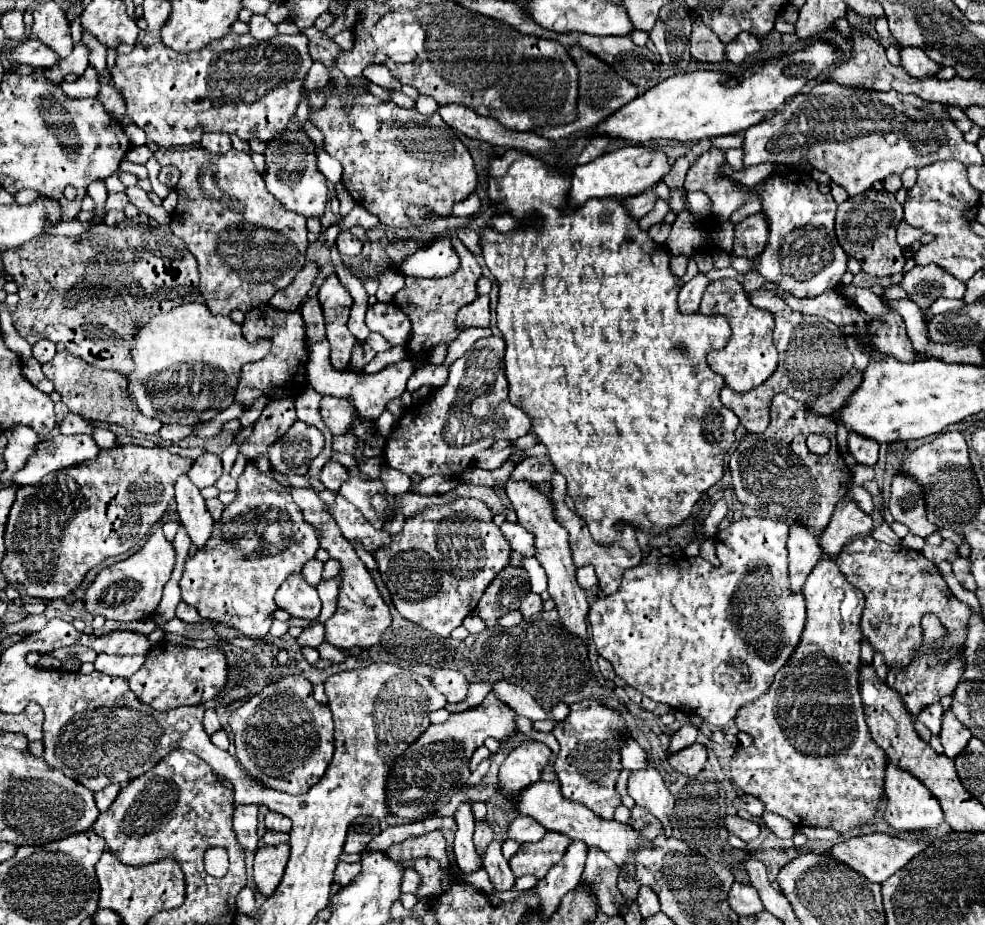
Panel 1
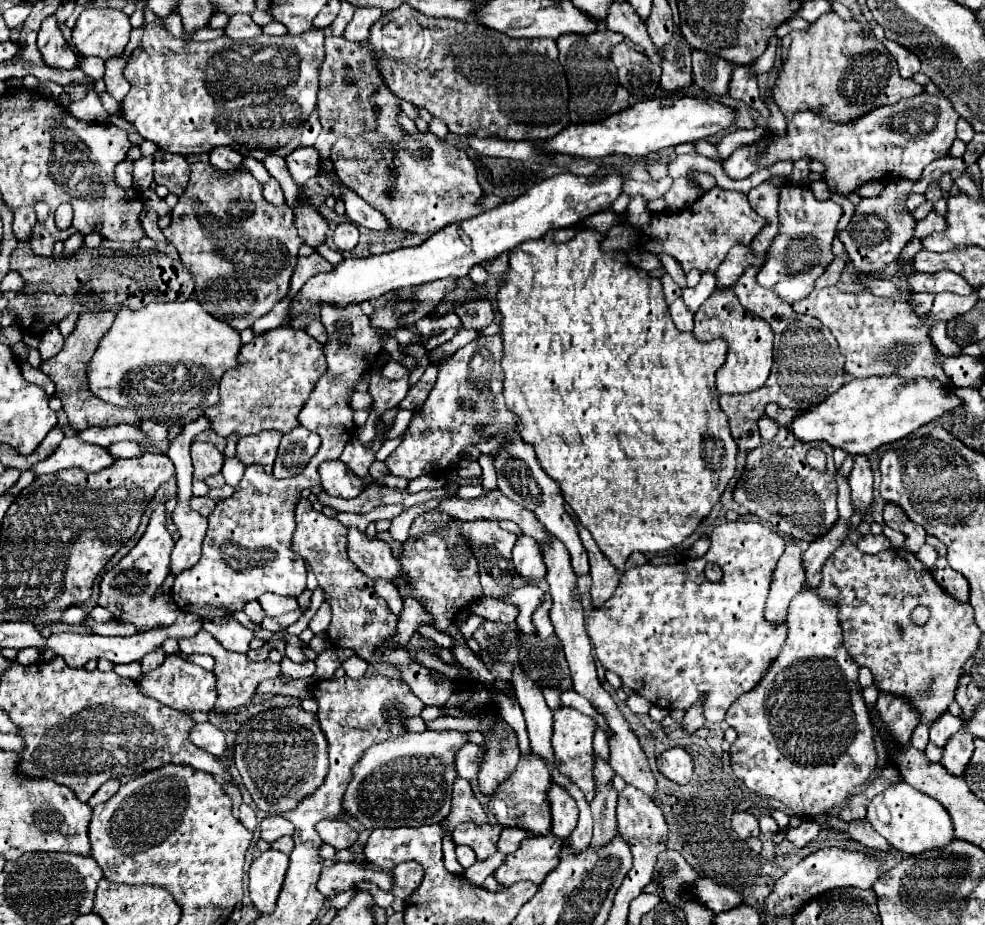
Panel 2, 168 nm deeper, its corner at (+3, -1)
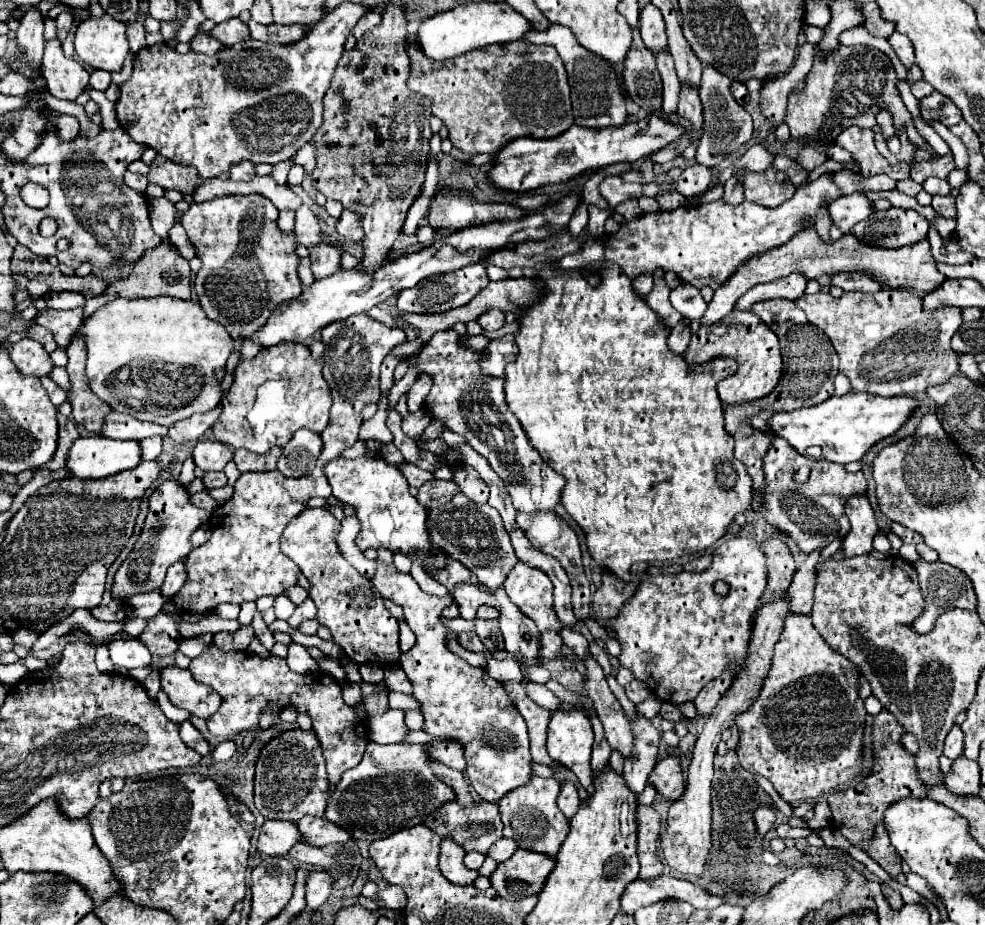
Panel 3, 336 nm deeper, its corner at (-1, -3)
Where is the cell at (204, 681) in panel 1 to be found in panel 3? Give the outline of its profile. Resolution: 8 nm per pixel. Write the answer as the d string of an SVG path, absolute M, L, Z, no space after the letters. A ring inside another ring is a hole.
M166 667L160 673L162 689L166 689L172 705L186 709L190 715L208 719L214 715L222 703L220 695L210 689L208 685L202 685L194 681L192 673L188 669L178 667Z

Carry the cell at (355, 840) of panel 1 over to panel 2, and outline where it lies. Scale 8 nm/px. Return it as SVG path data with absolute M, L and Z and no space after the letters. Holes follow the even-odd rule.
M322 821L316 825L316 831L324 839L324 843L332 845L336 851L348 849L358 841L358 831L344 821Z

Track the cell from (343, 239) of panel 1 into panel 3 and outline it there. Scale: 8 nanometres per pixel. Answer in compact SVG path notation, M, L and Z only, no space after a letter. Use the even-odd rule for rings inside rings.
M344 209L342 215L340 215L340 219L338 219L336 231L338 231L338 235L340 235L344 241L354 241L354 243L362 241L364 231L362 231L362 225L360 225L360 215Z

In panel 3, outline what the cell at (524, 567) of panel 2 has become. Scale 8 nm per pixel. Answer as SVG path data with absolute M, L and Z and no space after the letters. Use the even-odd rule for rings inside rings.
M518 561L516 567L510 571L510 575L504 581L504 589L508 593L508 597L512 599L512 603L528 617L536 623L538 631L540 631L540 649L538 649L538 657L540 659L556 659L560 655L560 649L564 645L560 631L562 631L562 623L554 611L554 599L552 599L552 581L548 579L548 575L540 569L532 569L526 563Z

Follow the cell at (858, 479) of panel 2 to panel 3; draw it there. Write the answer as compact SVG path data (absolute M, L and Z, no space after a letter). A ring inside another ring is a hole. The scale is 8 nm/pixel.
M856 495L848 501L848 519L852 527L842 543L844 557L868 555L872 551L872 539L878 531L878 525L874 511L864 495Z

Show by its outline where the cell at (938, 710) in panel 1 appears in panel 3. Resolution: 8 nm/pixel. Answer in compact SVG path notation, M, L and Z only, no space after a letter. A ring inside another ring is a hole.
M954 725L946 737L946 745L944 745L944 755L948 759L956 759L962 755L962 749L964 749L964 737L962 737L962 731L958 725Z

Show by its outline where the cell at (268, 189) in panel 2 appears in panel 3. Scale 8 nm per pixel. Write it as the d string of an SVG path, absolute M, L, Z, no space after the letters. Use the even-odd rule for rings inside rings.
M282 211L278 217L278 229L282 233L292 233L294 231L294 213L292 211Z

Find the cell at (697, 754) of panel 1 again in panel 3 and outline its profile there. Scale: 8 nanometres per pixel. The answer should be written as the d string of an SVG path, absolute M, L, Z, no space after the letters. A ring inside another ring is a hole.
M666 757L656 763L652 777L648 777L650 785L664 797L676 799L684 793L684 777L680 769L680 761L676 757Z

